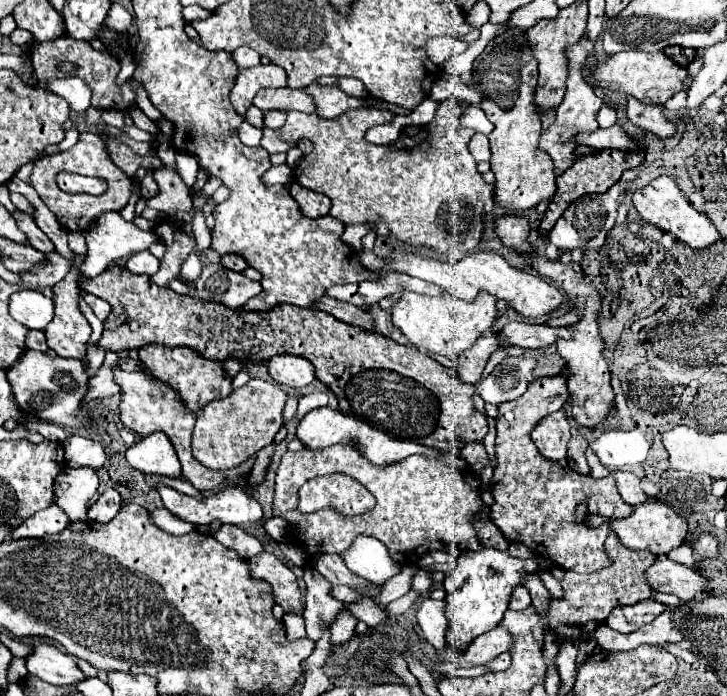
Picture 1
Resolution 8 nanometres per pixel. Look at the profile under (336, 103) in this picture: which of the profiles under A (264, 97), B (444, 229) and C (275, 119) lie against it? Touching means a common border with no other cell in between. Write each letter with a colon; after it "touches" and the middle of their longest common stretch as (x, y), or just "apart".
A: touches (312, 99)
B: touches (339, 114)
C: apart

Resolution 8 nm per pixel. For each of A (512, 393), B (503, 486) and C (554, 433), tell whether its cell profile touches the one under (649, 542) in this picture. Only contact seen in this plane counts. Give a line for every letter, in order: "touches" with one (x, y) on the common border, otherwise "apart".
A: apart
B: touches (624, 517)
C: apart

